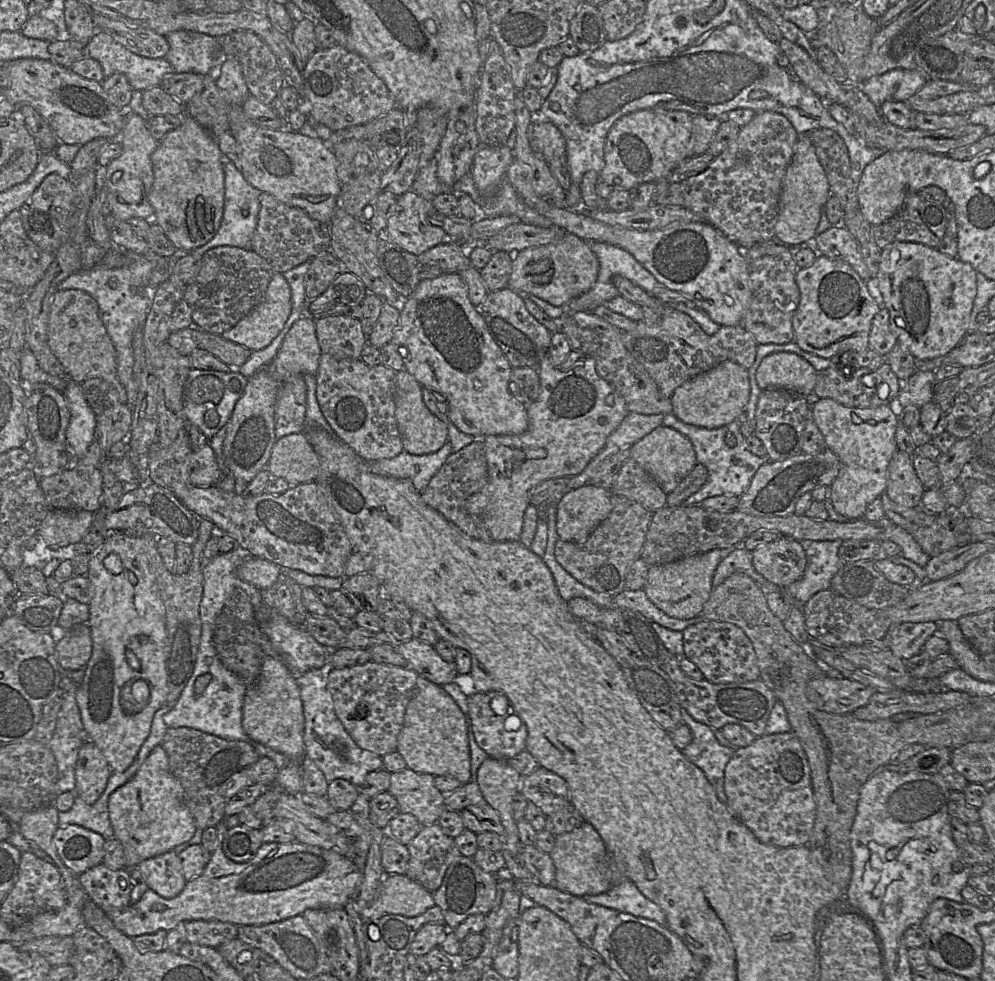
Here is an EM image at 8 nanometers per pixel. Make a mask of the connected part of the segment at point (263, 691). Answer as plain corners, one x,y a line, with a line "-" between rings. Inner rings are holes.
264,657
256,682
248,687
242,708
242,727
251,740
299,762
305,756
305,719
297,675
280,658

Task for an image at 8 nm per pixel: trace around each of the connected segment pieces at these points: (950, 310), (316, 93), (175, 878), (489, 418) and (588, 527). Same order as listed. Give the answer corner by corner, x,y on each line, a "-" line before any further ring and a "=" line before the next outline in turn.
896,241
881,250
875,278
883,297
882,306
889,311
889,328
897,343
905,347
916,360
929,360
947,354
968,333
977,293
976,272
970,264
921,243
=
339,44
327,49
317,49
306,62
304,84
302,87
301,108
307,116
311,115
318,123
332,132
356,125
365,125
369,121
384,115
396,107
394,98
384,81
357,54
=
174,849
142,861
137,868
148,888
166,899
178,896
187,882
=
448,273
432,279
425,279
417,285
413,293
401,303
399,324
390,343
399,347
399,353
404,359
405,371
414,376
422,387
435,391
445,397
449,408
449,420
461,432
472,435
476,438
484,438
488,435
519,435
527,430
529,425
527,406
515,398
509,390
509,380
512,372
512,366
503,354
501,348
491,336
485,320
480,312
480,308
475,307
471,303
468,297
467,285
459,273
=
585,485
567,492
557,504
556,530
560,540
583,543
612,510
612,491

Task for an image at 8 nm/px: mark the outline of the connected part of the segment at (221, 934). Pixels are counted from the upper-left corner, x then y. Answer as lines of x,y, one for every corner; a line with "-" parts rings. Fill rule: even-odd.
194,920
185,922
187,942
211,948
237,937
238,926
217,920

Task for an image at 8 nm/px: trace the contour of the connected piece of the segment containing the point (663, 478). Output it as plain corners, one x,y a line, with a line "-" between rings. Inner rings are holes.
664,425
633,444
630,451
630,458
651,475
667,494
672,492
698,463
691,441
679,431

